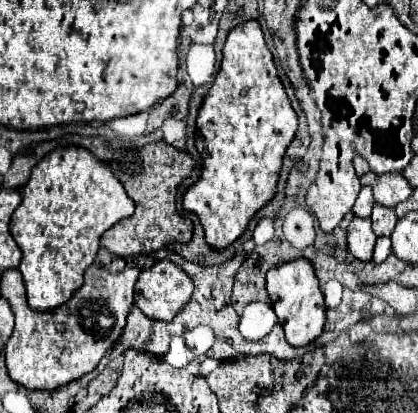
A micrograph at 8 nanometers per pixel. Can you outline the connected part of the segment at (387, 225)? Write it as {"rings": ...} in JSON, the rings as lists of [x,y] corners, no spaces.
{"rings":[[[374,205],[370,219],[372,219],[372,229],[376,235],[390,235],[396,227],[396,221],[398,221],[394,209],[384,207],[384,205]]]}

